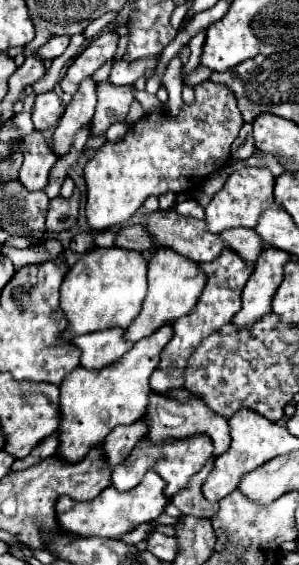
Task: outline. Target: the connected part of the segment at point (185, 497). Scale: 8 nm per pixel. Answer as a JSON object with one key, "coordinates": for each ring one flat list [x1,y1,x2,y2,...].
{"coordinates":[[209,458,209,462,205,464,205,468,201,468,201,472,197,472,189,484,185,486,185,490,181,490,177,496,171,498,171,504,175,504,181,514,185,516,197,516,197,518,211,518,213,512,217,512,219,504,217,502,207,502,201,496,201,484,205,482,205,476,209,474,211,466,213,466,215,458]]}

